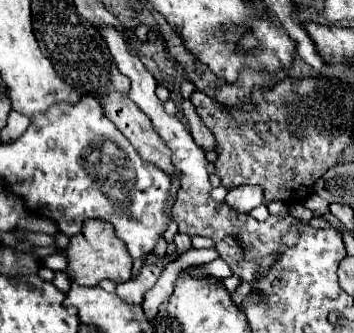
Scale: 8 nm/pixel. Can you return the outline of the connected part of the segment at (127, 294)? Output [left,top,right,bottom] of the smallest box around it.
[115,263,169,303]

